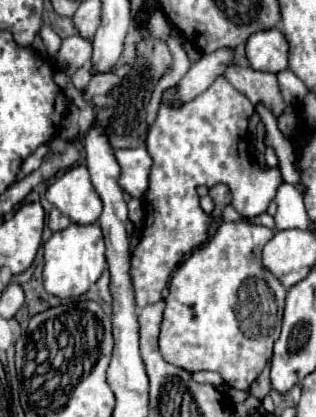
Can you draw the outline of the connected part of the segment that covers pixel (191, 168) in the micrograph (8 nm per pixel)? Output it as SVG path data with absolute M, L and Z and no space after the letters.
M217 77L205 93L181 109L169 109L165 103L167 99L169 91L165 91L159 115L147 135L147 151L153 159L149 191L145 195L147 225L131 255L131 277L137 307L157 303L171 273L183 257L207 241L209 217L199 207L197 187L213 187L217 183L229 185L233 195L230 204L247 219L267 211L283 181L279 167L263 171L257 161L245 153L247 121L255 107L225 77Z

